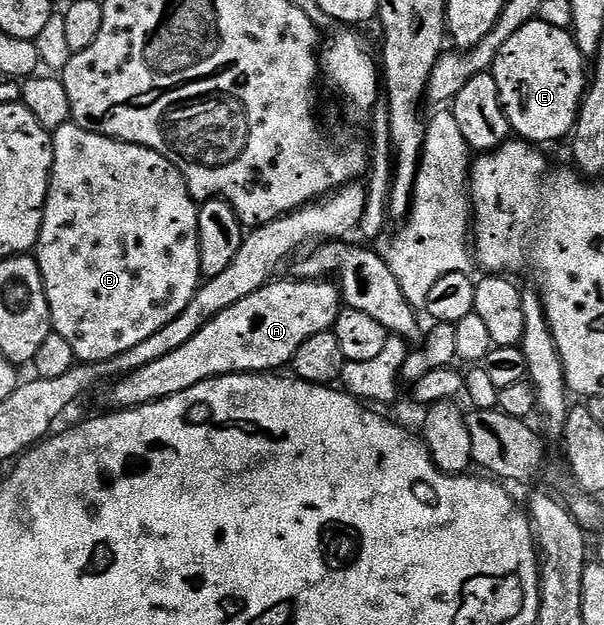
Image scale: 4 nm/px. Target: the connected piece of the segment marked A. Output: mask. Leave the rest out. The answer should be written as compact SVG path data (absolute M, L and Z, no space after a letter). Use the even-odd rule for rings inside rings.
M271 280L267 282L264 288L260 288L256 292L252 292L252 296L244 296L244 300L240 300L236 304L232 304L232 308L224 308L224 312L220 312L220 316L216 316L208 324L204 324L204 328L200 328L200 332L196 332L196 336L192 336L192 340L188 340L188 344L184 344L184 348L176 348L176 352L168 352L168 356L164 356L160 360L156 360L152 364L144 364L144 368L140 368L131 374L125 374L124 377L117 379L113 383L114 391L111 392L110 398L118 408L133 408L135 406L143 406L149 402L158 402L162 398L168 396L176 396L176 392L184 392L188 388L192 388L196 384L200 384L209 378L218 378L222 374L253 374L255 372L278 372L283 368L289 367L294 361L296 352L300 348L300 344L304 344L304 340L308 340L317 334L325 334L333 331L336 320L338 319L338 311L343 309L344 303L339 287L330 280L289 280L290 282L278 282L279 280Z

